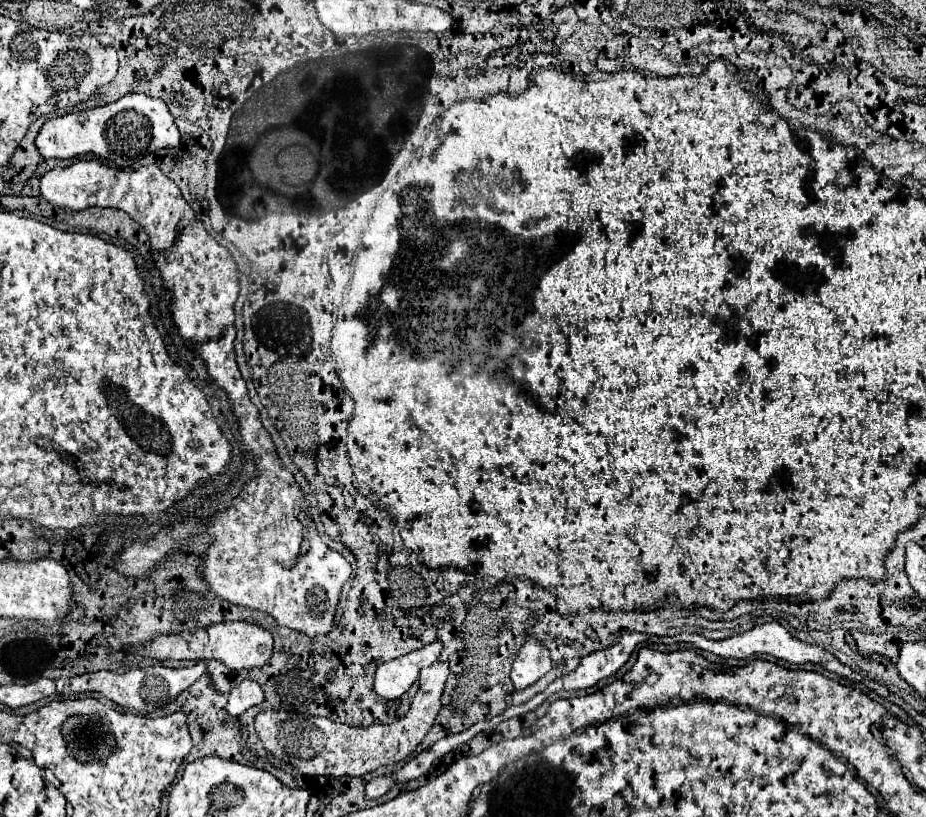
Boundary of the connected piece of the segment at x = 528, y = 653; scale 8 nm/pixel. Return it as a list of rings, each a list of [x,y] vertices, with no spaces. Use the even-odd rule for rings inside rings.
[[[529,636],[525,644],[519,648],[517,658],[513,662],[513,670],[511,670],[513,686],[517,690],[523,690],[535,684],[539,678],[543,678],[549,670],[551,670],[549,650],[539,640]]]

